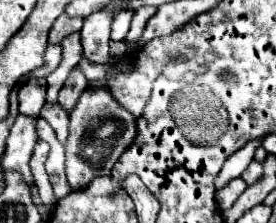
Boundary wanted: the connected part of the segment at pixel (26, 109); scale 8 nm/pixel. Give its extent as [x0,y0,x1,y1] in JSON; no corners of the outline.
[18,79,46,115]

